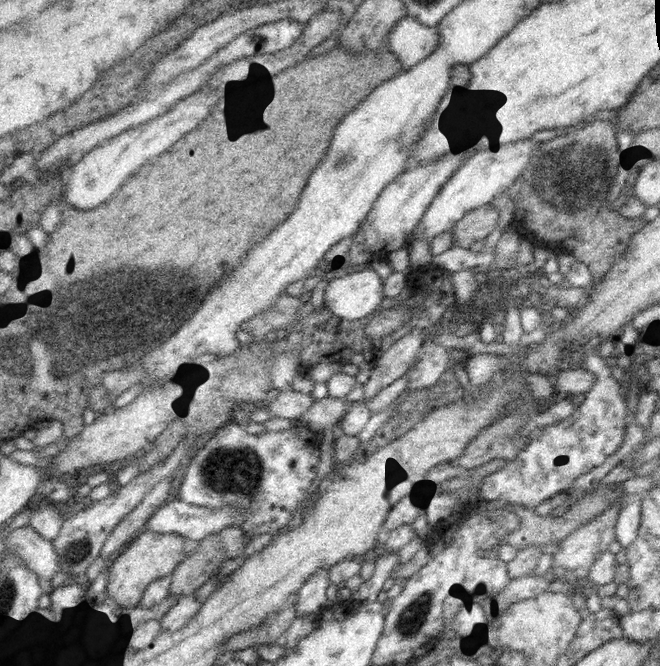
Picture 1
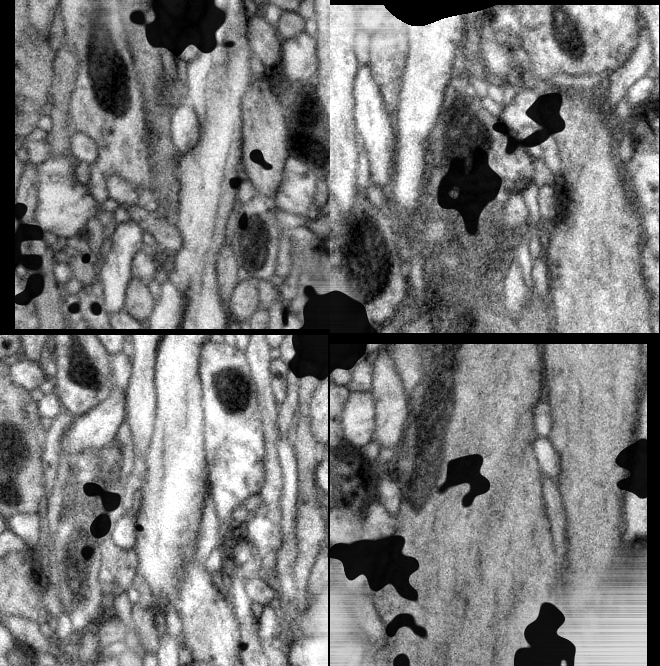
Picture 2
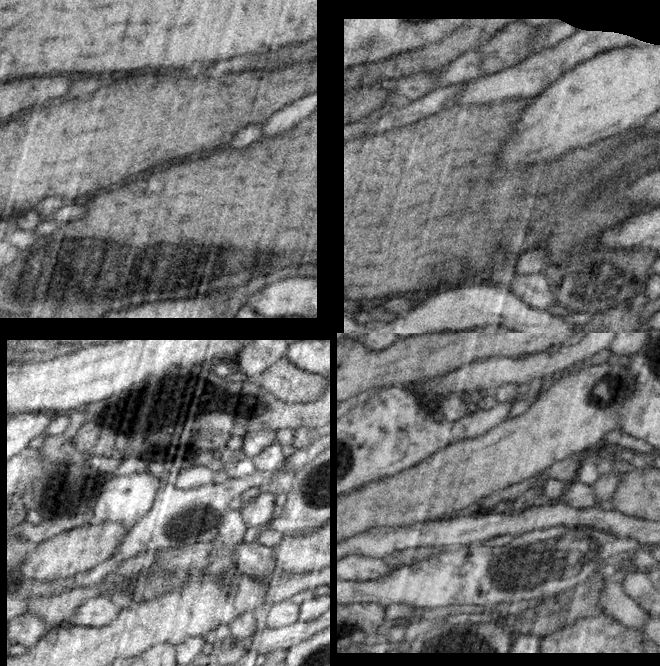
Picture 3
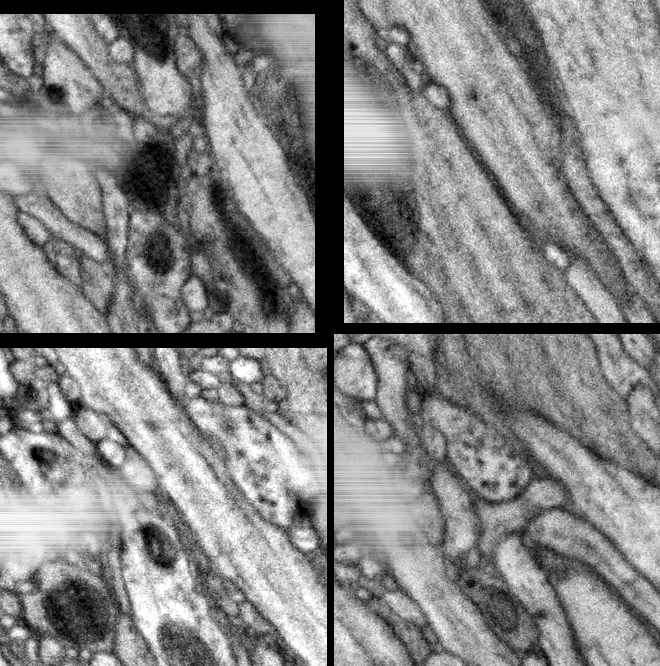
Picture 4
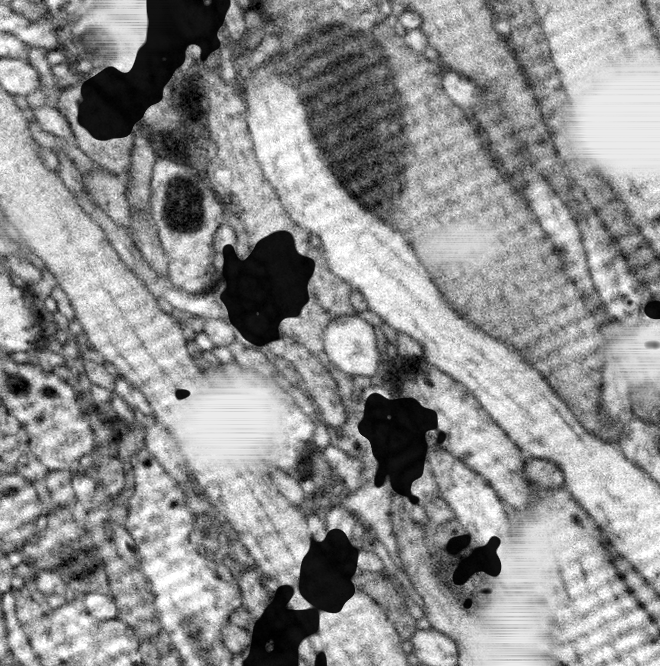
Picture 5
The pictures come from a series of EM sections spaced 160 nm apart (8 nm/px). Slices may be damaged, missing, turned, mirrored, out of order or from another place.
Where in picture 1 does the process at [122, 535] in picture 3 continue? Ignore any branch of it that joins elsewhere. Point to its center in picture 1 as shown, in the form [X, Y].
[150, 556]

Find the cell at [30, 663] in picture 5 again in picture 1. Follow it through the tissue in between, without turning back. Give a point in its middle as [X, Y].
[646, 625]

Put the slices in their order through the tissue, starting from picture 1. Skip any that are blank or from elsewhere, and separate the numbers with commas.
1, 5, 4, 3, 2

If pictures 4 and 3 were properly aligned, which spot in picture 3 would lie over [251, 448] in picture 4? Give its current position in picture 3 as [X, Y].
[352, 448]

